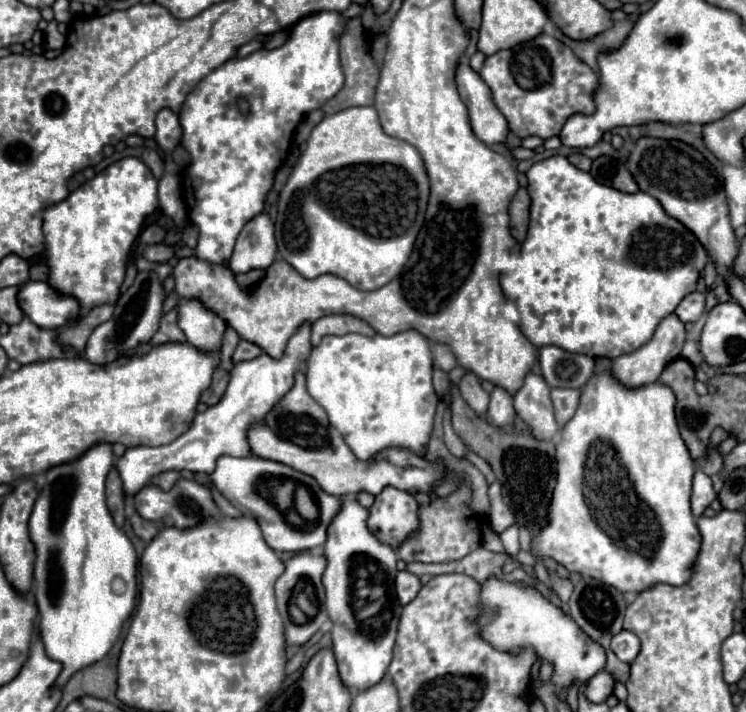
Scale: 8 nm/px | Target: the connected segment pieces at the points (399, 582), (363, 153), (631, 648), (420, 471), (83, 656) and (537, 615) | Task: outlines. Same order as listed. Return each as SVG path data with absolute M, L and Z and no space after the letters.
M400 571L396 575L396 595L398 595L400 605L408 605L408 601L412 601L418 595L420 587L422 587L422 583L416 575L412 575L408 571Z
M348 107L342 109L334 115L324 117L310 133L308 137L308 147L304 151L304 155L300 157L298 165L294 167L292 175L288 177L284 191L280 193L280 203L278 203L278 215L276 215L276 243L278 243L278 251L284 257L284 261L288 261L302 277L306 279L316 279L318 275L324 273L332 273L336 277L342 277L344 281L348 281L350 285L362 289L362 291L374 291L380 289L382 285L386 285L388 281L392 281L394 277L400 275L400 269L406 265L416 235L422 229L424 223L424 213L426 213L426 205L428 205L428 193L430 193L430 185L428 185L428 175L424 169L424 161L418 153L416 147L408 145L406 141L400 141L396 137L390 137L384 133L380 119L376 115L374 107Z
M620 631L612 639L612 651L616 653L616 657L620 661L632 663L634 657L638 655L638 651L640 651L640 639L634 633L630 633L630 631Z
M302 371L296 373L294 387L284 395L284 399L280 399L272 407L272 411L266 413L264 421L262 423L252 423L248 427L248 445L250 445L252 455L262 457L262 459L270 459L270 461L278 461L278 463L284 463L284 465L288 465L288 467L292 467L296 471L302 471L302 473L314 477L316 483L320 485L320 489L324 489L330 495L338 495L338 497L356 495L360 491L378 495L388 485L390 487L396 487L396 489L402 489L402 491L408 491L408 493L414 493L414 491L430 491L432 485L436 481L440 481L440 477L444 473L444 465L442 463L432 465L426 459L422 459L422 457L418 457L418 455L414 455L414 453L410 453L406 449L386 449L384 453L378 453L370 461L356 459L354 453L350 451L350 447L344 443L340 431L328 423L328 415L326 415L326 429L324 429L324 409L308 395L308 391L306 391L306 379L304 379L304 373Z
M102 441L98 445L92 445L88 451L84 451L76 461L70 461L70 463L62 463L62 465L56 465L52 469L46 471L46 487L40 491L40 497L36 499L36 505L34 505L34 511L30 515L30 525L28 525L28 531L30 531L30 539L36 547L36 559L34 559L34 585L32 585L32 595L34 595L34 603L38 607L38 631L40 631L40 639L44 643L44 649L48 653L50 659L58 661L64 665L58 681L56 681L56 687L62 689L68 679L78 671L78 669L84 669L100 659L106 657L106 653L114 647L114 643L118 641L118 635L122 631L122 625L128 621L128 617L132 615L134 607L136 607L136 551L134 551L134 545L132 541L126 537L126 533L122 529L116 527L110 511L106 509L106 501L104 501L104 483L106 483L106 475L108 471L112 469L114 465L114 459L112 459L112 445Z
M488 579L482 583L482 617L478 627L482 637L500 651L518 651L520 647L532 645L540 659L554 663L552 681L556 691L568 689L574 681L588 681L606 665L604 649L594 643L568 615L554 607L546 597L530 587L518 583L504 583L498 579Z

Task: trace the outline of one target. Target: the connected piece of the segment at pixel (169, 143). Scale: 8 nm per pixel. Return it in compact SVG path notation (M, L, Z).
M162 109L156 115L156 135L154 135L158 147L162 151L172 151L182 139L182 129L180 129L180 119L176 113L170 109Z

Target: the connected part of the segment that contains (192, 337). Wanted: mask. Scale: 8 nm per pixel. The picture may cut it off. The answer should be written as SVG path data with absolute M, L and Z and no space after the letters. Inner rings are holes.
M180 299L178 325L190 345L202 353L216 355L222 347L226 323L196 299Z

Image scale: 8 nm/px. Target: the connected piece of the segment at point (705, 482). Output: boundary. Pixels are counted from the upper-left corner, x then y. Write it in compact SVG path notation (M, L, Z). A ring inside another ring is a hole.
M698 469L692 483L692 515L700 517L714 499L716 499L716 493L712 489L712 479Z

